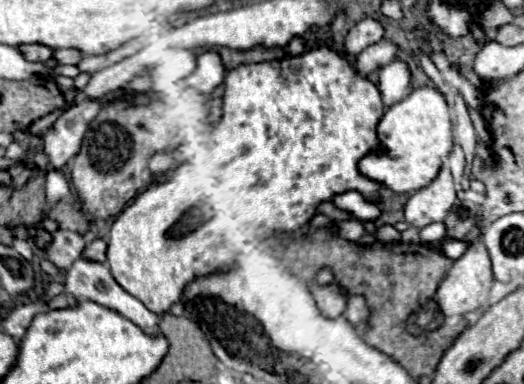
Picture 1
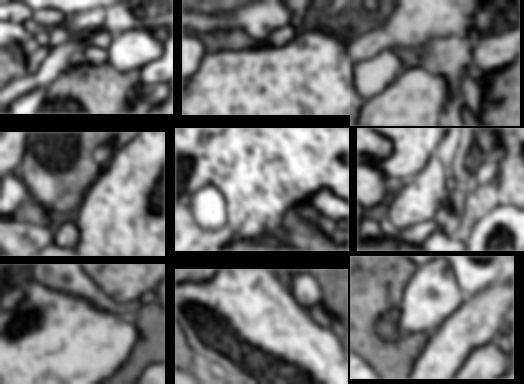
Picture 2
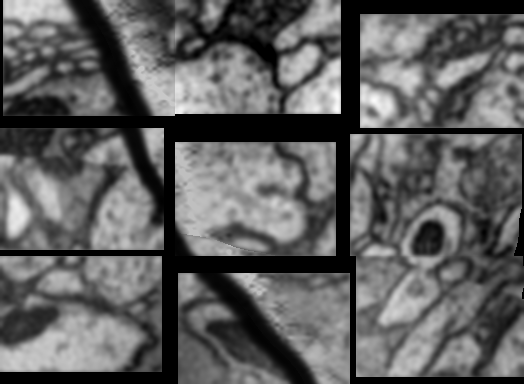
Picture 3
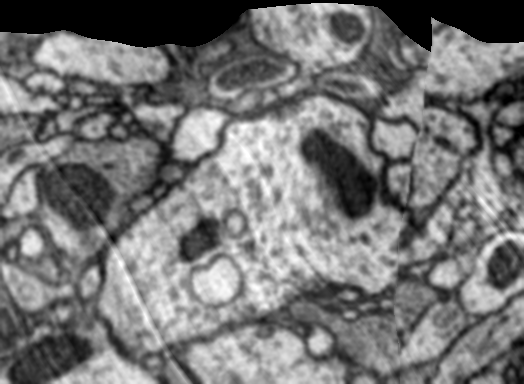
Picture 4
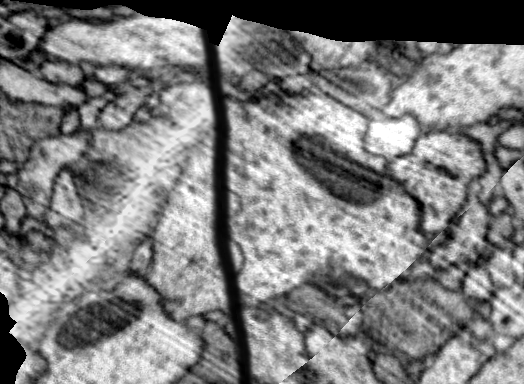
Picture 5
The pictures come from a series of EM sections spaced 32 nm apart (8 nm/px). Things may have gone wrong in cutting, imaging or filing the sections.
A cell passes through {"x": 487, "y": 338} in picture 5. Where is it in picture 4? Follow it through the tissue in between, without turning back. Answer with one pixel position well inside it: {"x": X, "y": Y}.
{"x": 436, "y": 331}

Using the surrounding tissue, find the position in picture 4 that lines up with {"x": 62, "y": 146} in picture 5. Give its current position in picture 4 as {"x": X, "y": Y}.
{"x": 32, "y": 151}

